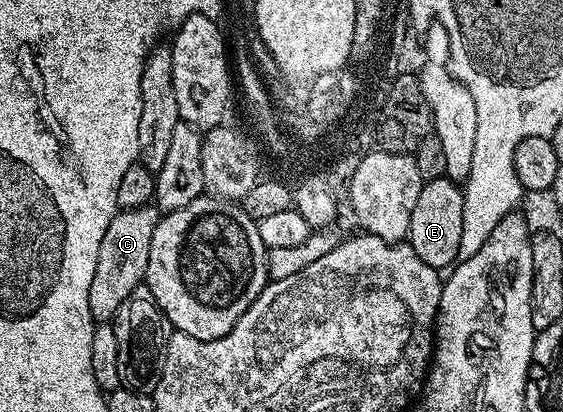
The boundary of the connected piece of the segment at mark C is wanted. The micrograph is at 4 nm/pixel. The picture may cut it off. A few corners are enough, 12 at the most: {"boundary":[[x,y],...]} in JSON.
{"boundary":[[156,204],[121,209],[99,243],[89,306],[109,323],[142,288]]}

